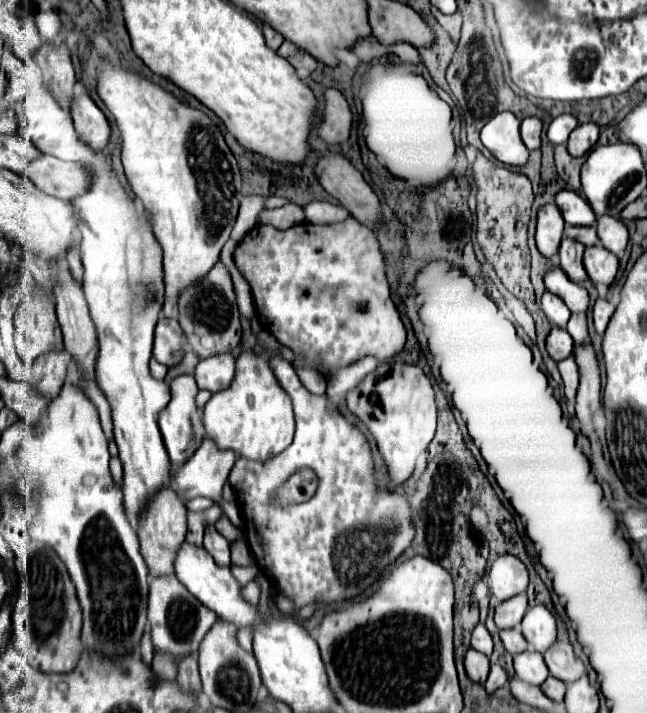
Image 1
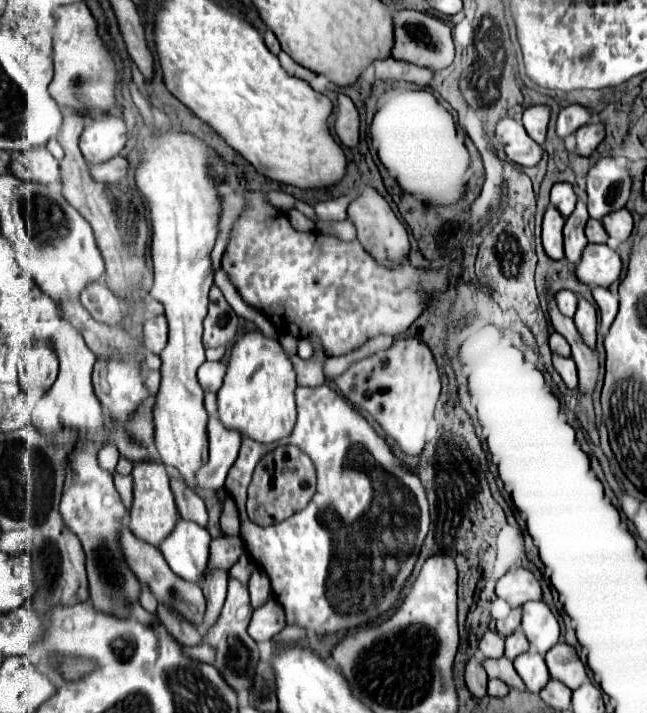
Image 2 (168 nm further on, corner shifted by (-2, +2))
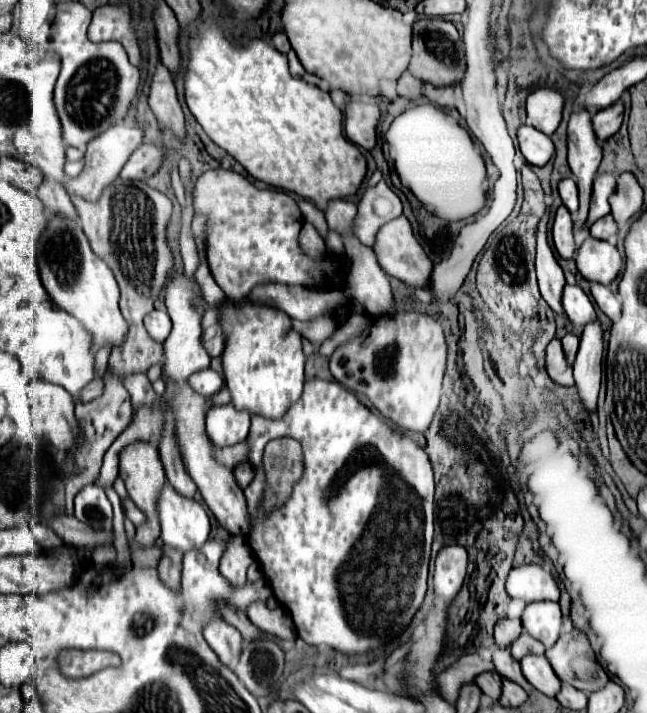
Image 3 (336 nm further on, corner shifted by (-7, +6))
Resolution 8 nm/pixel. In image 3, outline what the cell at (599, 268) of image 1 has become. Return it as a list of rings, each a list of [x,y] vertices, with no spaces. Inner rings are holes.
[[[588,236],[578,250],[576,266],[586,280],[608,286],[618,276],[622,268],[622,258],[616,246]]]

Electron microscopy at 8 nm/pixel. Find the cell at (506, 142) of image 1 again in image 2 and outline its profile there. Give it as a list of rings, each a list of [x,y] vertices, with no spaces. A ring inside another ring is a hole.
[[[501,118],[495,126],[495,138],[501,142],[505,156],[519,166],[535,166],[541,160],[541,146],[535,144],[523,124],[513,118]]]

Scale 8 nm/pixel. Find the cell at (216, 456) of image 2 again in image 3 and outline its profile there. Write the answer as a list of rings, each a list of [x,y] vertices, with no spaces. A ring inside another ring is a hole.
[[[214,404],[206,414],[206,434],[216,446],[232,446],[246,440],[250,412],[236,410],[234,404]]]

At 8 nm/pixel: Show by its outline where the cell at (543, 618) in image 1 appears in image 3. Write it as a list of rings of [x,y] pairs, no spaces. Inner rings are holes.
[[[532,602],[522,614],[524,630],[540,640],[546,648],[554,646],[562,632],[562,610],[558,602]]]

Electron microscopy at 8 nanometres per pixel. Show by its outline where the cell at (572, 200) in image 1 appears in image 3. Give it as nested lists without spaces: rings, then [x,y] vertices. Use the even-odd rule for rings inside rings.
[[[566,178],[558,184],[558,192],[560,192],[560,198],[564,202],[564,206],[574,214],[578,212],[578,188],[574,184],[574,180]]]

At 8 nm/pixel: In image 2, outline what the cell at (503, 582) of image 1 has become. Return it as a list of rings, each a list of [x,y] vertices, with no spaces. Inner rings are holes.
[[[513,568],[497,580],[497,596],[517,608],[529,600],[541,600],[541,586],[525,568]]]

